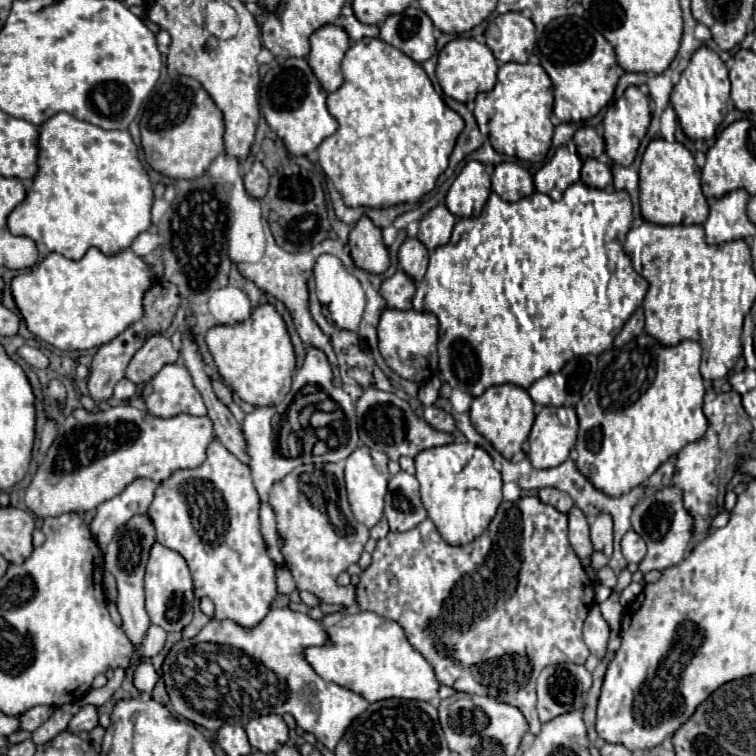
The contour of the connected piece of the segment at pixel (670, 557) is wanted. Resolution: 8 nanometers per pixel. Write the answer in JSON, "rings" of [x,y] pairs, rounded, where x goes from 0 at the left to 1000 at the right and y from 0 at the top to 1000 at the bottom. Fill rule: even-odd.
{"rings":[[[885,643],[877,648],[856,648],[851,661],[837,672],[835,683],[837,701],[853,714],[856,733],[845,743],[848,757],[858,754],[880,754],[885,749],[893,749],[903,741],[906,725],[911,722],[917,704],[914,704],[914,683],[909,683],[909,675],[903,672],[898,646]]]}

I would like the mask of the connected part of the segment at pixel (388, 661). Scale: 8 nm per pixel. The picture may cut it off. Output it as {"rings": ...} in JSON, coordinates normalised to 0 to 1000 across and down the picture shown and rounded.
{"rings":[[[472,810],[472,812],[430,812],[422,825],[433,836],[433,849],[425,854],[409,854],[403,857],[403,873],[406,878],[433,902],[443,902],[459,913],[467,913],[478,918],[485,929],[509,926],[509,923],[538,923],[538,926],[573,926],[578,923],[581,902],[575,899],[575,889],[570,889],[570,881],[554,862],[538,852],[538,844],[533,841],[533,833],[520,820],[507,820],[504,815],[496,815],[493,810]]]}

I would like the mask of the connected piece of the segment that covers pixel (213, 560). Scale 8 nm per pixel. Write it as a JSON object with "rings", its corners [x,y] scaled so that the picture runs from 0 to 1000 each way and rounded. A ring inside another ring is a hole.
{"rings":[[[282,579],[282,585],[274,590],[274,608],[263,619],[231,622],[224,632],[208,640],[194,683],[205,696],[208,717],[226,728],[234,728],[247,741],[255,759],[255,770],[261,775],[258,815],[253,825],[242,833],[245,847],[258,841],[258,836],[263,836],[276,820],[276,815],[271,815],[263,804],[263,794],[271,788],[282,794],[287,820],[306,817],[327,831],[348,820],[348,815],[356,810],[358,794],[366,788],[366,775],[364,746],[353,735],[353,725],[343,704],[343,656],[337,651],[337,643],[332,640],[332,627],[327,624],[327,616],[311,603],[306,603],[306,598],[300,598],[300,593],[295,593],[287,579]]]}

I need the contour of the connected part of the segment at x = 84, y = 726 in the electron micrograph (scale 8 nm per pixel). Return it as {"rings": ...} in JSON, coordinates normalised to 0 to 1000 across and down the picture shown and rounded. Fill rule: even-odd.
{"rings":[[[110,934],[91,955],[91,968],[104,971],[104,968],[118,968],[128,960],[128,937],[126,934]]]}

